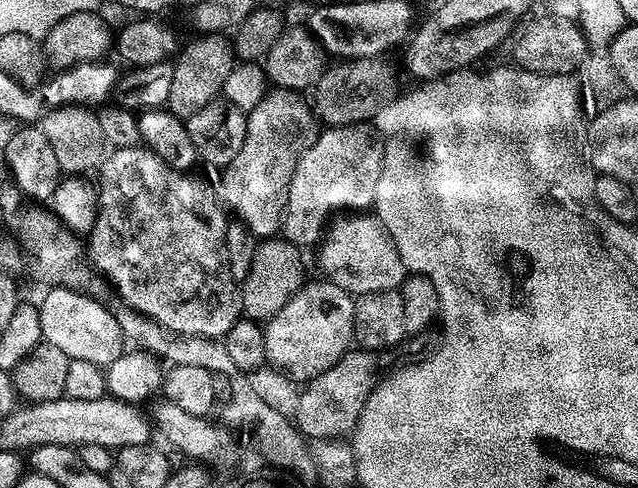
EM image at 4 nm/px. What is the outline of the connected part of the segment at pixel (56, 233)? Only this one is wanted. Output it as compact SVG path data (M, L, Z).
M44 208L25 209L21 213L23 216L18 241L26 261L27 273L30 272L38 283L44 284L43 287L64 286L86 293L89 297L105 299L107 283L95 274L88 261L85 243L79 240L81 237L68 229L51 209Z

